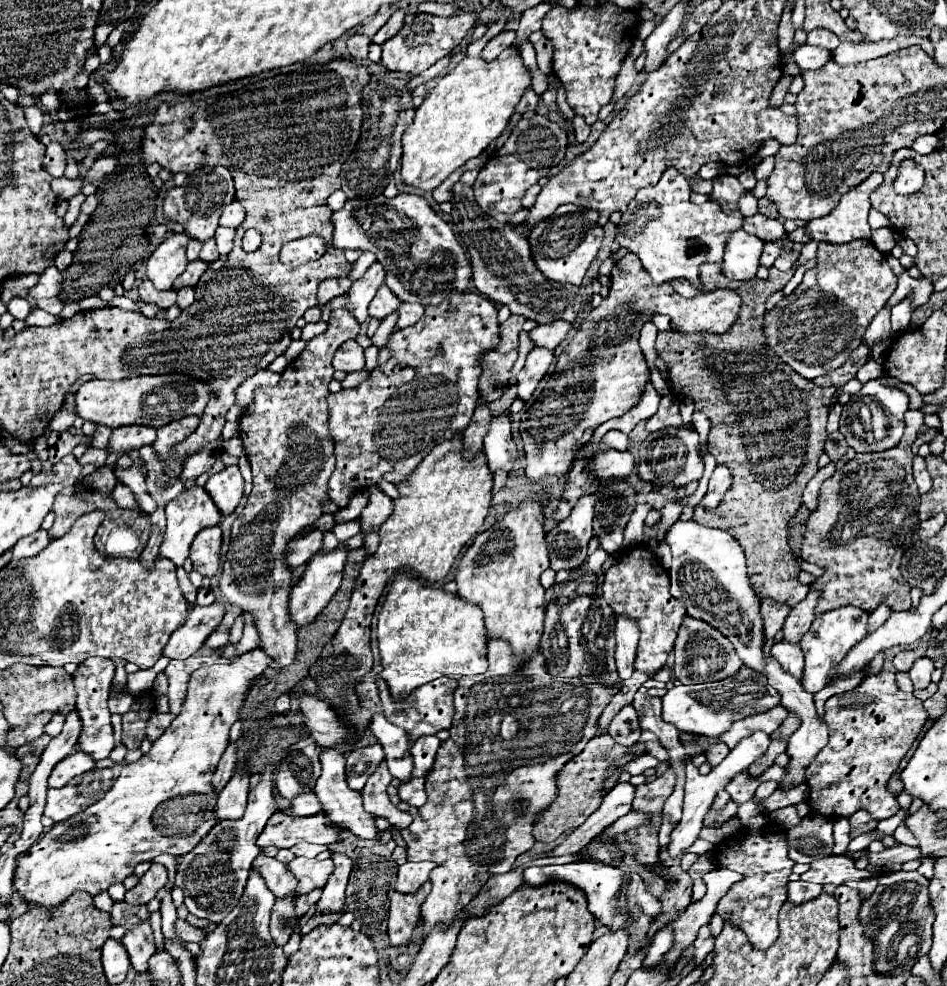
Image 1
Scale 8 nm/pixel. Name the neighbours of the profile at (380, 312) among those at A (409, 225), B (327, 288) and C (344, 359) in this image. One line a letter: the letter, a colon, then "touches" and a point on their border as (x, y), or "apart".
A: touches (393, 292)
B: apart
C: apart

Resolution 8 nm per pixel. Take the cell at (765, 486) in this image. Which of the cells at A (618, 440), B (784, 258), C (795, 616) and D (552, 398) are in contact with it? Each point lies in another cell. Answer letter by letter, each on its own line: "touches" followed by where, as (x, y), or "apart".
A: apart
B: touches (781, 270)
C: touches (802, 599)
D: touches (722, 333)

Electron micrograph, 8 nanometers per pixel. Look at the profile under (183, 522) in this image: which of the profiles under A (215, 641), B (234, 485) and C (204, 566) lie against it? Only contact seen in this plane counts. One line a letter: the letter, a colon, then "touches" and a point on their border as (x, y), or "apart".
A: apart
B: touches (212, 501)
C: touches (196, 535)

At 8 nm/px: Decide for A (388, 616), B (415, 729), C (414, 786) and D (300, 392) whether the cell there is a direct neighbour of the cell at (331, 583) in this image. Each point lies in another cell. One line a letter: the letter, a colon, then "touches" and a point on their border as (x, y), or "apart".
A: apart
B: apart
C: apart
D: touches (288, 611)

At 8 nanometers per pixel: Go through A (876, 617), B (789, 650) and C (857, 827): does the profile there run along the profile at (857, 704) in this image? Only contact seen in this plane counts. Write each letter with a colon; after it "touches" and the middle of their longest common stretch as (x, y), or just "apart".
A: apart
B: apart
C: touches (867, 811)

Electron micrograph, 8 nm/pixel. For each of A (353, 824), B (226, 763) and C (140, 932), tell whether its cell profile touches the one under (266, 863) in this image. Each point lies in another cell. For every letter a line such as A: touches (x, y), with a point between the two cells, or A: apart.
A: apart
B: apart
C: apart

